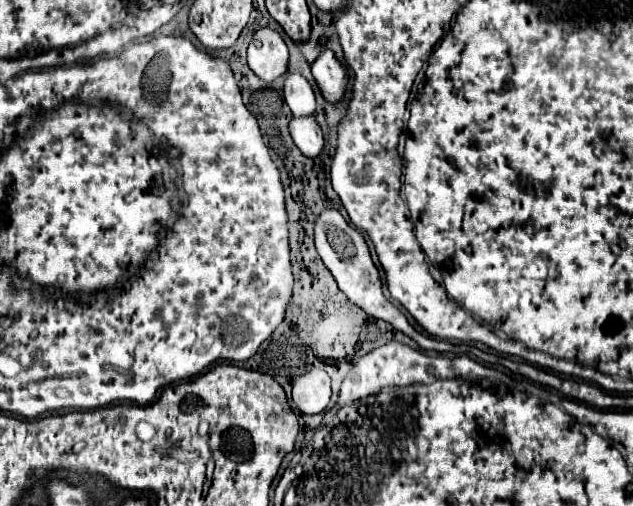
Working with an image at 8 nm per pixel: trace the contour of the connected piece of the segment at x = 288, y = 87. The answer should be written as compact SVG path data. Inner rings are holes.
M287 73L283 83L283 93L293 115L313 115L315 95L309 81L301 73Z

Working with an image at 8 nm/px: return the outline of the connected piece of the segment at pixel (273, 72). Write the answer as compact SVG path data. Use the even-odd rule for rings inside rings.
M261 27L255 31L249 43L247 61L259 79L273 83L277 77L281 77L287 71L287 57L289 51L279 31L271 27Z

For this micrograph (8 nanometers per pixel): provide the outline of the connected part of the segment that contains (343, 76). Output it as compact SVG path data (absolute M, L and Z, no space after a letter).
M323 51L311 65L311 73L327 101L337 103L343 97L347 85L347 71L339 65L333 51Z

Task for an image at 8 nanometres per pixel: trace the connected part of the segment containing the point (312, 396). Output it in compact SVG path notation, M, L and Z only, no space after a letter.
M311 369L293 383L293 403L303 415L323 413L331 399L331 377L325 369Z

